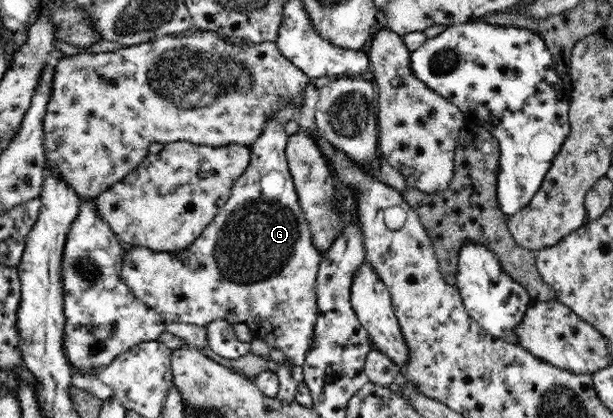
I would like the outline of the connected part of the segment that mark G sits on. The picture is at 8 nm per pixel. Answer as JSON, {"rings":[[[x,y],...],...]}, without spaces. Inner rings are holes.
{"rings":[[[273,114],[266,121],[262,134],[250,145],[251,161],[247,165],[247,169],[243,175],[239,176],[239,179],[236,179],[228,200],[216,213],[216,216],[205,228],[205,231],[199,235],[199,238],[194,243],[191,243],[190,247],[179,252],[157,252],[147,247],[133,247],[124,257],[122,279],[129,289],[131,289],[131,293],[135,294],[135,298],[139,298],[141,303],[157,311],[166,323],[190,323],[191,325],[200,326],[206,326],[208,323],[216,320],[224,320],[231,324],[244,323],[249,326],[256,339],[263,340],[267,345],[279,349],[279,351],[283,352],[289,358],[289,362],[293,366],[302,366],[307,351],[310,350],[310,345],[314,342],[314,329],[319,311],[316,296],[316,280],[321,261],[323,261],[323,254],[313,244],[309,224],[299,205],[294,181],[290,174],[286,158],[287,140],[288,136],[284,130],[284,126],[277,120],[277,115]]]}

